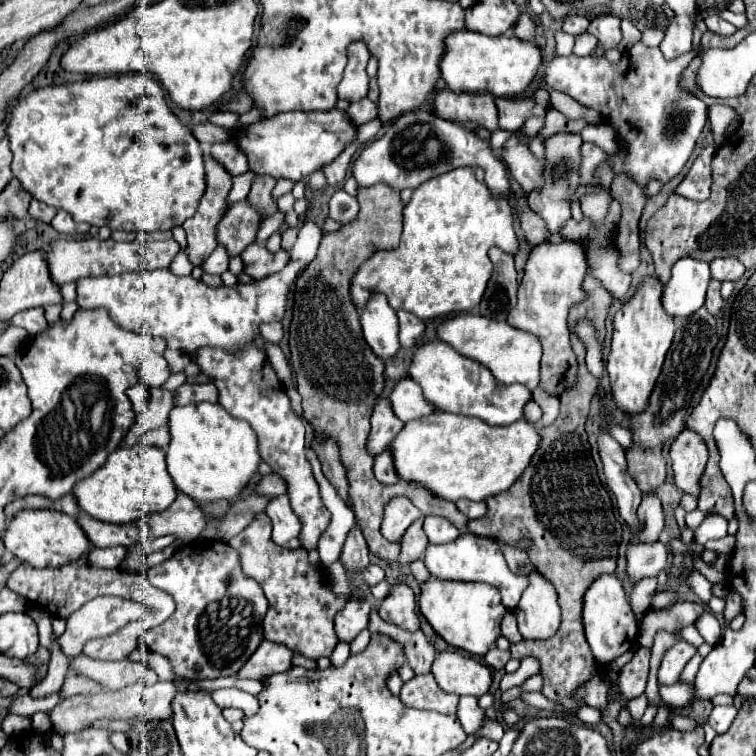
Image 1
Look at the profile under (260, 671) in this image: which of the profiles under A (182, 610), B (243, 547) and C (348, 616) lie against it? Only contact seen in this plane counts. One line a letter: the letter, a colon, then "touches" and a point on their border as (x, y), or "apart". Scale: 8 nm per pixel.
A: touches (249, 657)
B: touches (282, 643)
C: apart

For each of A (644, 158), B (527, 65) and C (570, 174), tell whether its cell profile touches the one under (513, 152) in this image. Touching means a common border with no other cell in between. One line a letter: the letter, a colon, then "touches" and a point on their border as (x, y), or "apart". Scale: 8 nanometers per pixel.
A: apart
B: apart
C: touches (543, 178)

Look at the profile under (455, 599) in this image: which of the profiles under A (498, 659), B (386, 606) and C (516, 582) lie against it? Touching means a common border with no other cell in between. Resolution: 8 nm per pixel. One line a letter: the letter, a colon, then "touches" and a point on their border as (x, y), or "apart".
A: touches (487, 651)
B: touches (417, 606)
C: touches (475, 581)

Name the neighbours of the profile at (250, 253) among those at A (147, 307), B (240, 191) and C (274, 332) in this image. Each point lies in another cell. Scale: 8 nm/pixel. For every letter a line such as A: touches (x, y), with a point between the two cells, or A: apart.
A: touches (276, 272)
B: apart
C: apart

